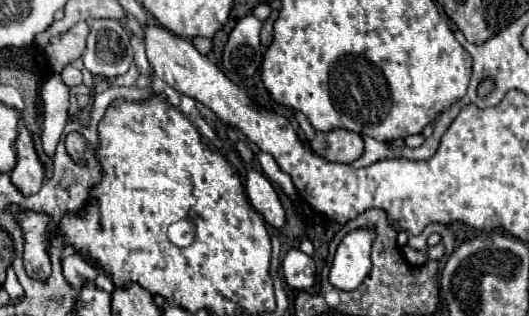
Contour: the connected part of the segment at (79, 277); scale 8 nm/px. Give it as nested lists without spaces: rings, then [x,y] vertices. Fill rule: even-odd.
[[[72,253],[72,255],[64,257],[64,259],[62,259],[62,271],[64,271],[66,281],[68,281],[74,289],[80,289],[80,287],[86,285],[88,281],[94,281],[94,277],[96,277],[94,267],[92,267],[80,253]]]

